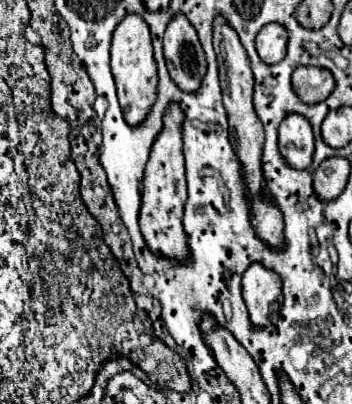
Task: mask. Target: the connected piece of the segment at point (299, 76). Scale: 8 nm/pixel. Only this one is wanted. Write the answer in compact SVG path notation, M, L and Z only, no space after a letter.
M298 67L292 75L292 83L304 103L320 103L336 89L334 75L322 67Z

